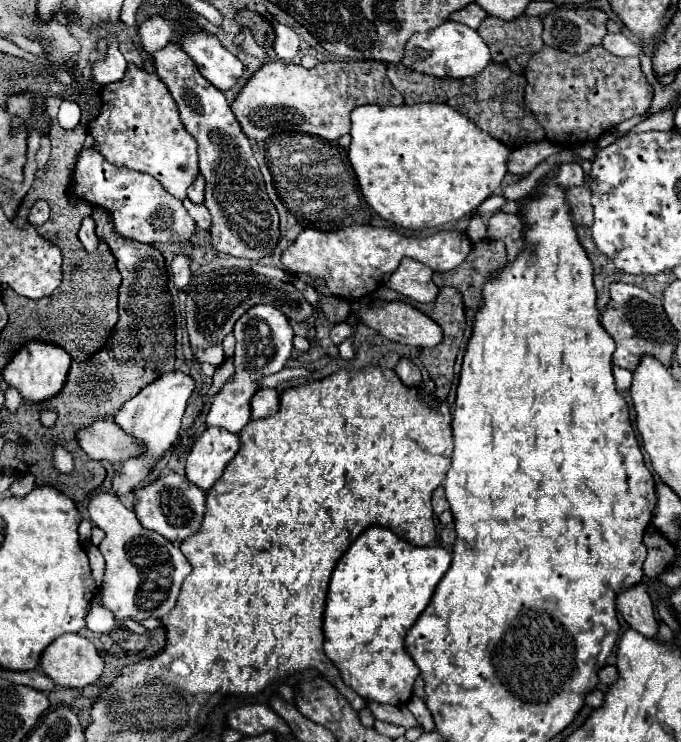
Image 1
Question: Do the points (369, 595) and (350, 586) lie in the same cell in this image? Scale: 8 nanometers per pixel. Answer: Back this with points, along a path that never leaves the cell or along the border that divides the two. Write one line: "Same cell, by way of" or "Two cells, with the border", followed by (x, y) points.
Same cell, by way of (360, 593)

